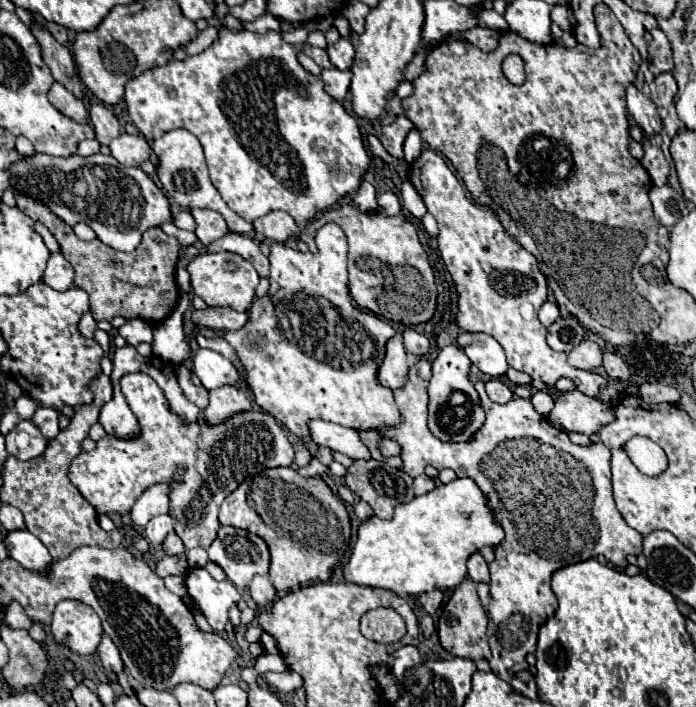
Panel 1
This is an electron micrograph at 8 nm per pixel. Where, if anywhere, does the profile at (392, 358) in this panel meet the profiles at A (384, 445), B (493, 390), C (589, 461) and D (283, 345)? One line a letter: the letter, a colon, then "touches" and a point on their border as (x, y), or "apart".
A: apart
B: apart
C: touches (406, 383)
D: touches (380, 363)

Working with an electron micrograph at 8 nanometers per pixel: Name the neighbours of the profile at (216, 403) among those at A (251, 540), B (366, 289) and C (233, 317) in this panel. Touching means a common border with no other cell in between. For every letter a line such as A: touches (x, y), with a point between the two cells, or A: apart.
A: apart
B: apart
C: apart

